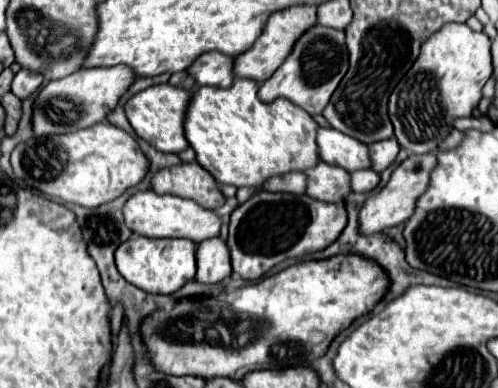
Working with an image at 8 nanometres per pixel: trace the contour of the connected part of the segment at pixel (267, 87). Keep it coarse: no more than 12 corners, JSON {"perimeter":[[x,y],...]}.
{"perimeter":[[312,26],[258,98],[320,114],[344,72],[344,32]]}

